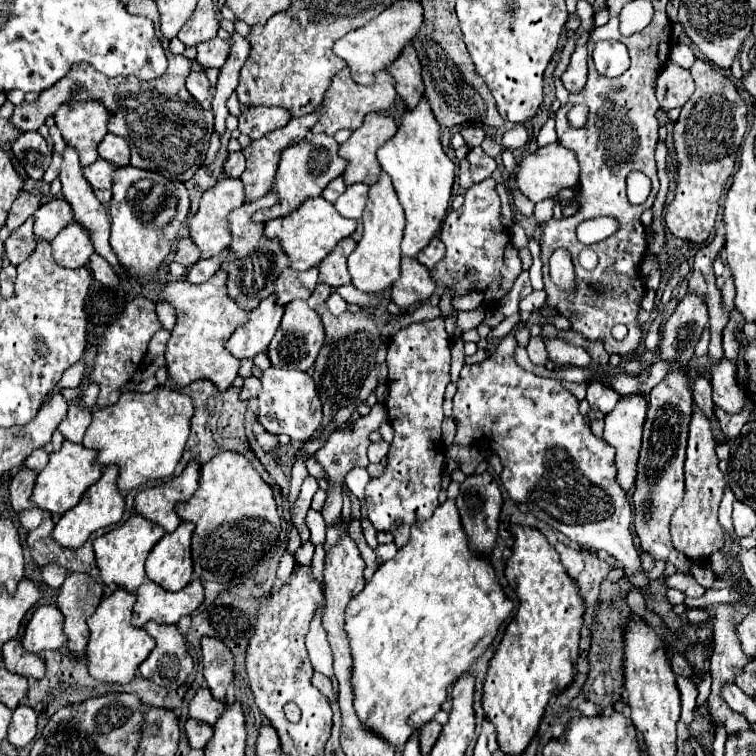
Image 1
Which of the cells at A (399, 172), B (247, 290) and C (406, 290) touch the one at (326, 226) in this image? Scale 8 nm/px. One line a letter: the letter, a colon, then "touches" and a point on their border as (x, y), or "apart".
A: apart
B: touches (280, 244)
C: apart

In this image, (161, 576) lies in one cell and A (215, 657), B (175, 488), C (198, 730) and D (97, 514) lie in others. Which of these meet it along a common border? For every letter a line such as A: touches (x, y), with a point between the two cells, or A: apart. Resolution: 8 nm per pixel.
A: apart
B: touches (175, 529)
C: apart
D: apart

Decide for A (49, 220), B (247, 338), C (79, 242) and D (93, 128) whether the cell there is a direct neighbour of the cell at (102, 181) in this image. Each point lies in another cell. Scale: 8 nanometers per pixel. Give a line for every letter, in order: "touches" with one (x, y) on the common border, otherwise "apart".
A: apart
B: apart
C: apart
D: touches (91, 163)

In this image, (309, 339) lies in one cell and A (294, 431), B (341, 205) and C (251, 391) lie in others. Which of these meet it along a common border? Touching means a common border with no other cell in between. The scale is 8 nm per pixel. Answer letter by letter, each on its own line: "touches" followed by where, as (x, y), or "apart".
A: touches (290, 368)
B: apart
C: apart

